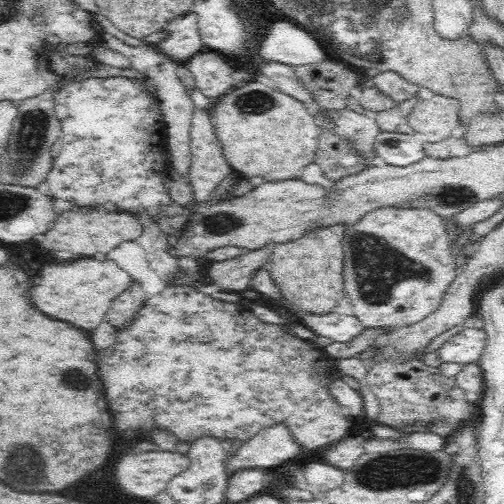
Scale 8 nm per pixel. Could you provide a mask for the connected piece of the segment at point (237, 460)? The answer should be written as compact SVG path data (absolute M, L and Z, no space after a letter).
M270 428L256 434L250 442L242 443L236 456L228 457L227 468L230 473L238 467L259 466L273 468L286 460L295 458L302 452L293 442L288 442L288 436L280 432L280 428Z

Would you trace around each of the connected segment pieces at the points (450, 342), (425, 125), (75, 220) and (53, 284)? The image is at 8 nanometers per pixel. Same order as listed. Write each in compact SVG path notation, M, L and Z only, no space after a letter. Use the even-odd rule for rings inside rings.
M464 327L460 332L448 336L436 348L436 358L442 364L476 363L477 358L480 356L484 339L483 332L478 332L475 328Z
M437 94L426 100L420 99L407 121L423 141L437 143L452 136L462 119L458 101Z
M72 208L64 212L52 228L46 232L46 242L50 248L66 250L78 256L92 256L92 254L106 254L112 248L116 248L122 242L135 241L143 233L143 226L140 220L128 212L106 212L106 210L80 210Z
M80 258L68 264L48 264L42 272L40 286L30 290L30 298L34 304L36 294L36 306L46 314L64 318L78 328L96 328L102 322L110 302L131 288L134 282L134 277L130 273L126 274L124 269L120 270L114 260L100 262L94 258Z

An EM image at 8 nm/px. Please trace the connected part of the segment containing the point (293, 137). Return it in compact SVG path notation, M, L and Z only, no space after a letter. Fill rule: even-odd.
M250 80L241 88L234 86L227 91L207 112L209 123L213 126L216 139L222 147L229 166L233 170L238 168L236 171L245 178L257 175L272 181L297 179L304 166L314 161L318 138L322 133L321 126L307 106L289 94Z

